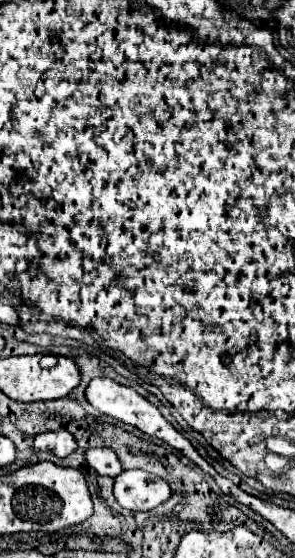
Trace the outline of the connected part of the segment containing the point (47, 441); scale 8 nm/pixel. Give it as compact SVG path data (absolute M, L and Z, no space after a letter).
M48 431L48 433L40 433L34 437L34 449L36 451L50 451L56 457L68 457L72 455L78 445L76 439L68 433L68 431Z

